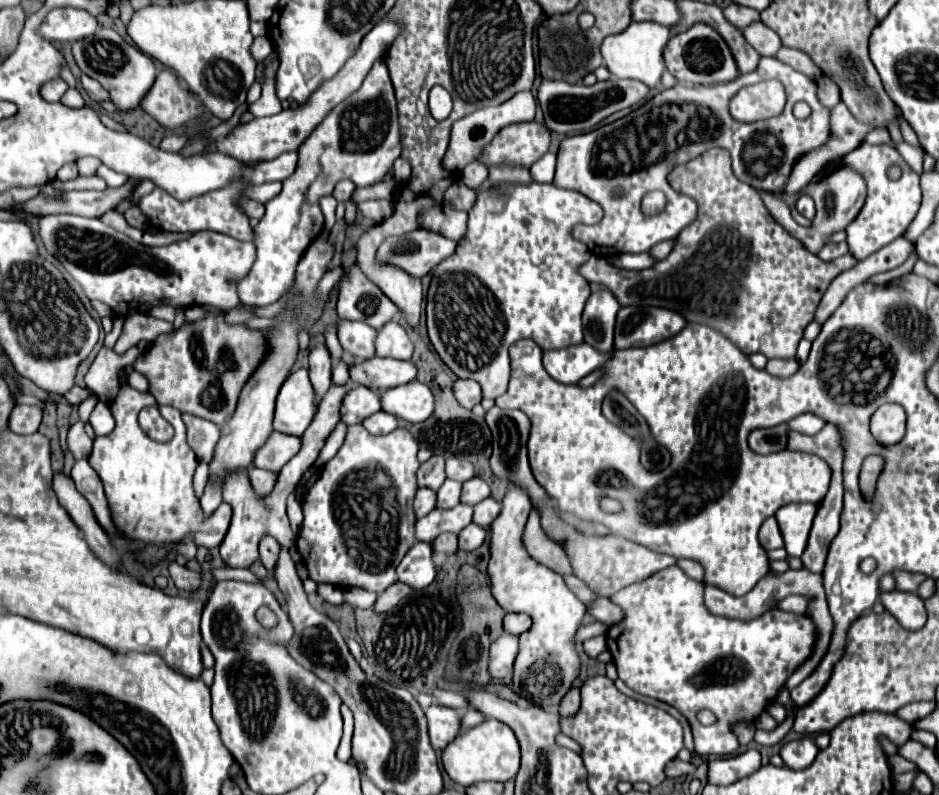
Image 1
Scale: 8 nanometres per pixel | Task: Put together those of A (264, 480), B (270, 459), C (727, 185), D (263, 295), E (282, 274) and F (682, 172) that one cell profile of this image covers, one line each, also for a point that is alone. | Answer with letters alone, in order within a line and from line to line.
A
B
C F
D E

